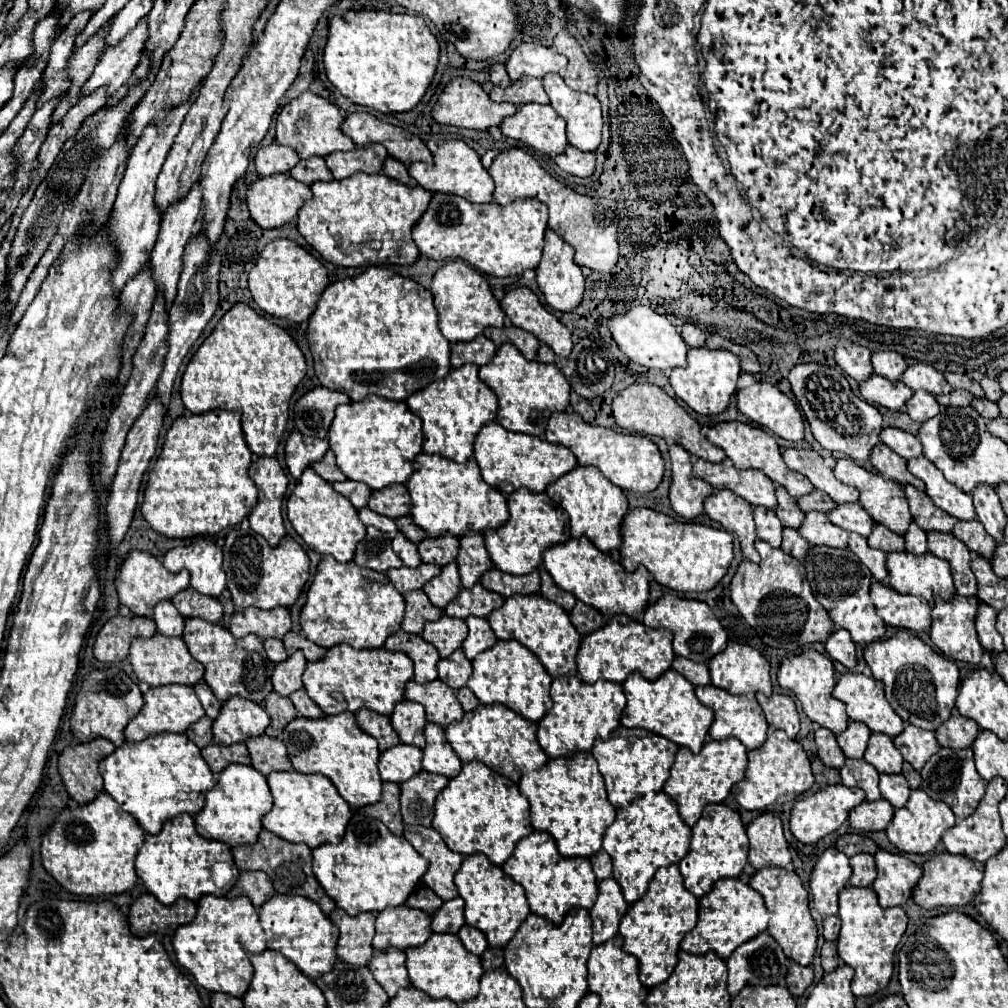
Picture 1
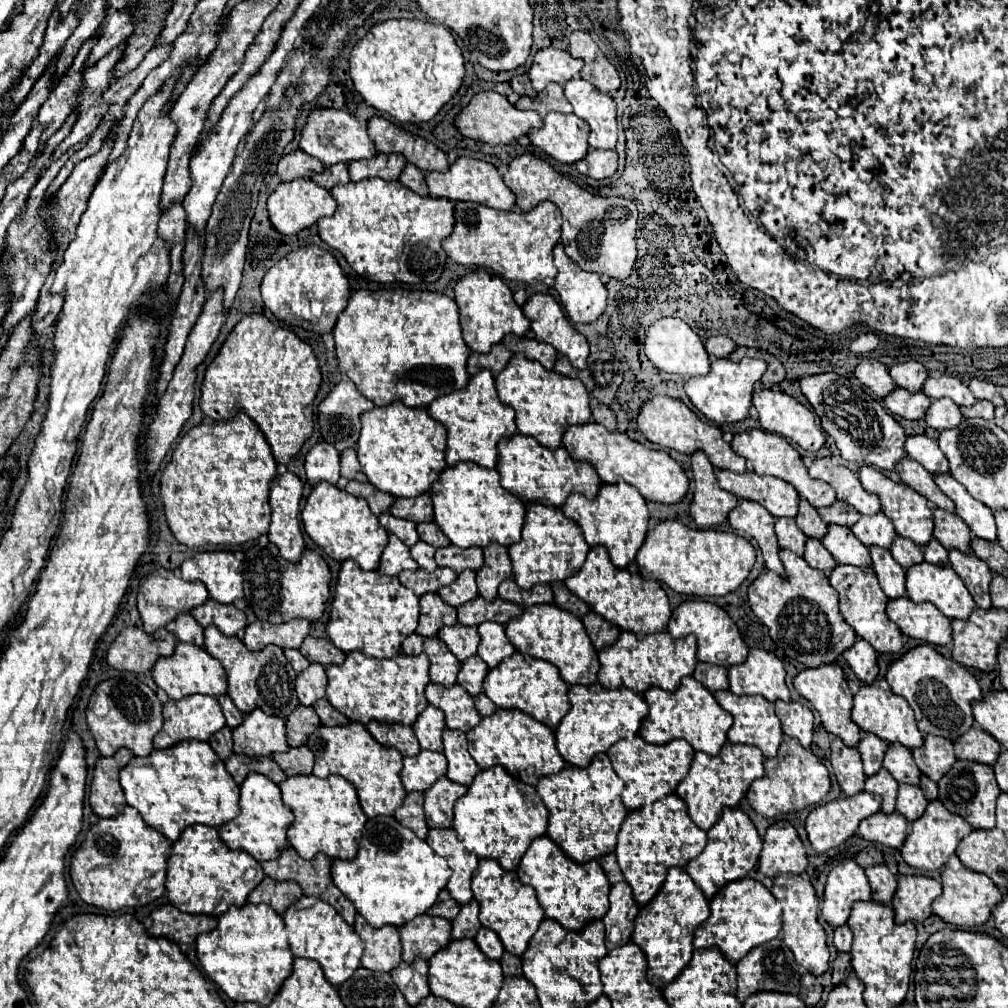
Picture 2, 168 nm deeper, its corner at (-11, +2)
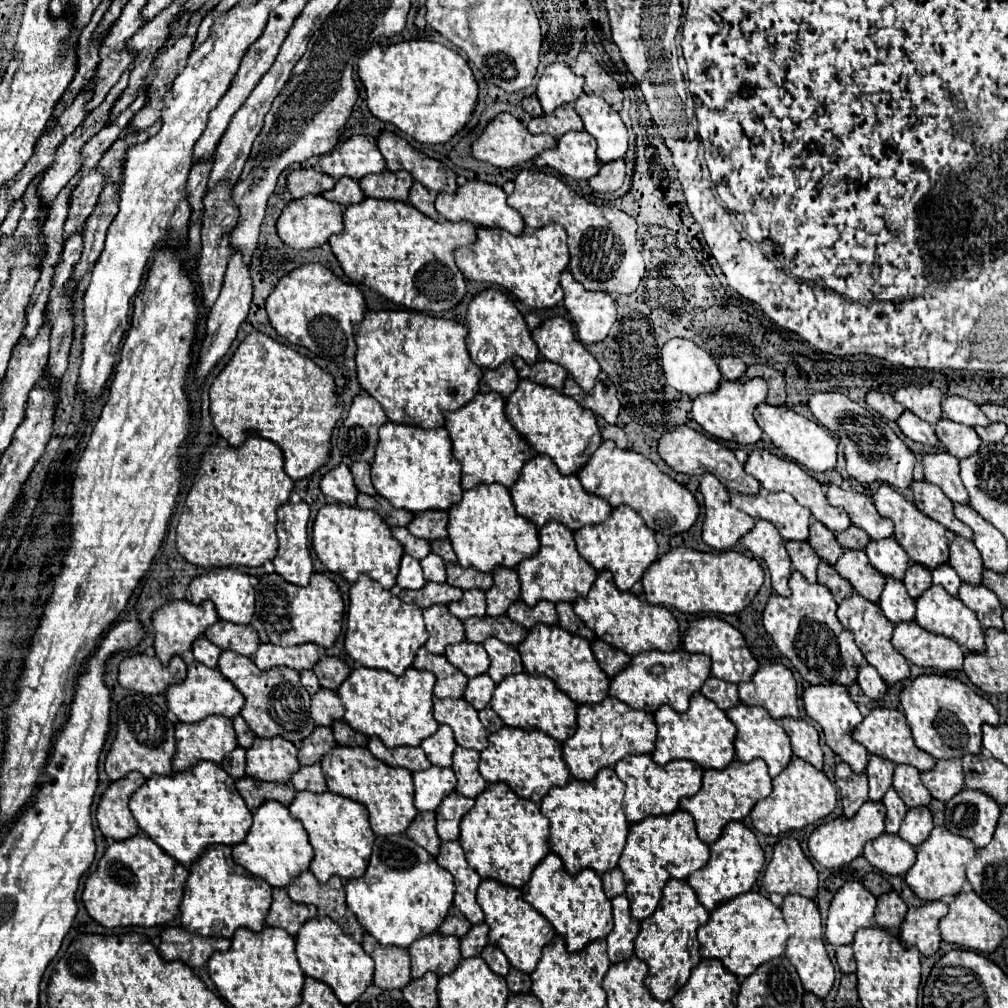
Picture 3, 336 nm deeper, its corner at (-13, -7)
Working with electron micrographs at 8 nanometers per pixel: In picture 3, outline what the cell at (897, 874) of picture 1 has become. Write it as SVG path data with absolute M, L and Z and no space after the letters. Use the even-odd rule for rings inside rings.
M923 904L919 908L909 908L905 922L901 924L899 936L905 948L915 946L923 956L931 956L941 948L939 920L947 914L947 904Z

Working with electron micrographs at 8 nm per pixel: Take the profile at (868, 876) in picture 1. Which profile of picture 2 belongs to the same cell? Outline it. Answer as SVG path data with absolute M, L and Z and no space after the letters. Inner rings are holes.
M871 865L865 869L867 873L867 879L869 879L869 885L871 885L871 891L873 891L873 901L879 901L879 903L889 903L895 889L897 889L897 879L895 875L889 871L887 865Z

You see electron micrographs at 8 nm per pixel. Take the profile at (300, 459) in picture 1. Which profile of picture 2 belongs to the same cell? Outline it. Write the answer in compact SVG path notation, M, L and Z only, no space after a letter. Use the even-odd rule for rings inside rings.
M317 443L305 457L305 473L311 485L319 481L337 483L339 481L339 451L331 443Z

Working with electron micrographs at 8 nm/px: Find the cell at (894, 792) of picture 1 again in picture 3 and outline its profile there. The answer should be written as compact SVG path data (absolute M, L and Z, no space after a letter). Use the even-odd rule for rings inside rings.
M911 808L901 824L899 836L917 848L923 844L923 840L927 840L931 830L933 830L933 820L929 808Z

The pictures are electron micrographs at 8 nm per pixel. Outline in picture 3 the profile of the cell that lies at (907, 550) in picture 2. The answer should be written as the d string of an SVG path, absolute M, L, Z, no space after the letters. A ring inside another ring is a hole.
M913 564L913 566L909 566L909 570L905 572L903 584L905 584L909 596L911 596L913 600L917 600L917 598L931 586L931 572L927 572L927 568L923 568L923 566L919 566L919 564Z

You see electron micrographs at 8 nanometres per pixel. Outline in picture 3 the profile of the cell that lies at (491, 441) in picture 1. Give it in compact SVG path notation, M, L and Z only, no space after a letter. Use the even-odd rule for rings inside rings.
M535 456L535 458L531 458L531 462L527 462L523 466L519 480L511 488L511 496L513 496L513 504L515 504L517 512L519 512L519 516L527 518L537 528L545 526L547 522L561 522L571 532L575 532L575 530L579 530L583 526L593 526L593 524L605 522L609 518L611 510L613 510L599 496L591 496L581 486L577 476L563 476L555 468L553 460L547 458L547 456Z

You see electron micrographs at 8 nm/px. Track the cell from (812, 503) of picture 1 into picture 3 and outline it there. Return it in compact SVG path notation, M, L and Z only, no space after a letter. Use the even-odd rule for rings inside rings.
M855 526L847 528L847 532L835 534L835 536L837 536L837 542L847 550L865 550L871 540L861 528L855 528Z

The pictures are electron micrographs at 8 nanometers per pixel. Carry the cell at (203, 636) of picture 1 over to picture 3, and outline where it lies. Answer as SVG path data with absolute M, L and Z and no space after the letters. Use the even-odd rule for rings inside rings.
M223 652L219 658L219 672L245 696L245 706L241 716L249 724L249 728L259 738L275 738L283 736L295 746L301 744L311 732L315 730L315 722L309 714L311 708L311 696L301 686L299 672L291 668L273 668L271 672L261 672L251 658L239 656L235 652Z

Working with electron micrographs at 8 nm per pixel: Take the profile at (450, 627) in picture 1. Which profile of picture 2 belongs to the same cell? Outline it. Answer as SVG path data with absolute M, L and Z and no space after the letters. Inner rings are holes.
M451 625L451 627L441 627L439 635L437 635L443 643L447 643L449 651L459 659L465 661L471 655L477 653L477 645L479 645L479 633L477 627L473 625Z

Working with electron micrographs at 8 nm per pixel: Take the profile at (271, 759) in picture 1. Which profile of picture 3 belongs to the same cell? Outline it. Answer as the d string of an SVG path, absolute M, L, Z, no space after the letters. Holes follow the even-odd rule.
M321 764L303 766L299 772L295 772L295 776L291 776L291 784L295 786L295 790L309 790L315 794L327 792L327 784L325 784L325 776L321 772Z

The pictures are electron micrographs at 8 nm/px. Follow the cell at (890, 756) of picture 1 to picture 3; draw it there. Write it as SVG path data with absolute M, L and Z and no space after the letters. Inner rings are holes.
M899 764L895 768L893 788L909 808L923 808L931 802L931 794L927 792L927 788L923 788L917 768Z

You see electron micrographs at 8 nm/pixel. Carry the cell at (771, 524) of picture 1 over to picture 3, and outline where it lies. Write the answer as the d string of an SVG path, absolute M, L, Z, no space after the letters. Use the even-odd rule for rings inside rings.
M787 542L787 552L793 562L793 570L803 574L807 582L817 582L817 566L821 558L817 552L809 546L809 542Z

